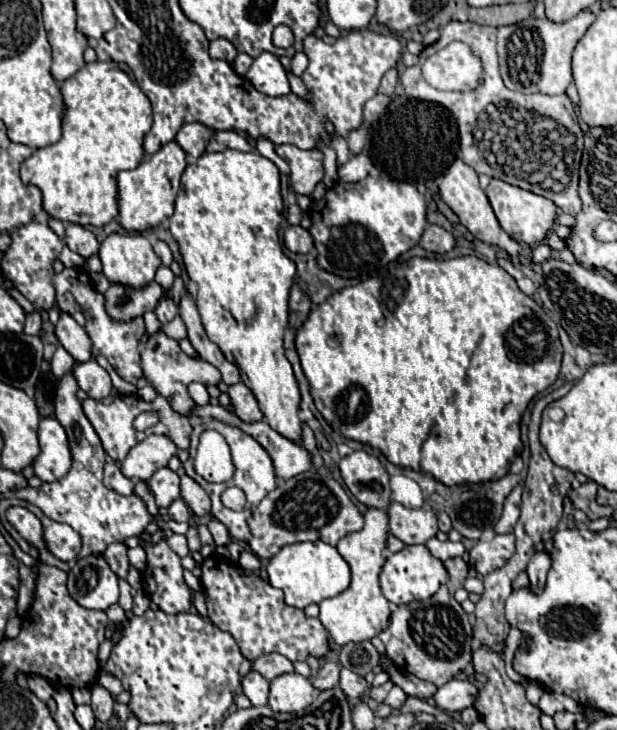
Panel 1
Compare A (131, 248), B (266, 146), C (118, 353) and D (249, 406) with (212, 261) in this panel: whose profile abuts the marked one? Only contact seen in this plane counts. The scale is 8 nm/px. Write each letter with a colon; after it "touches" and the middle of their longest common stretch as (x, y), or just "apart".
A: apart
B: touches (268, 159)
C: apart
D: touches (256, 400)

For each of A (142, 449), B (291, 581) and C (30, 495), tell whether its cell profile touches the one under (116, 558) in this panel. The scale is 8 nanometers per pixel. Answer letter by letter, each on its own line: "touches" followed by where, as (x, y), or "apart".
A: apart
B: apart
C: touches (110, 544)

